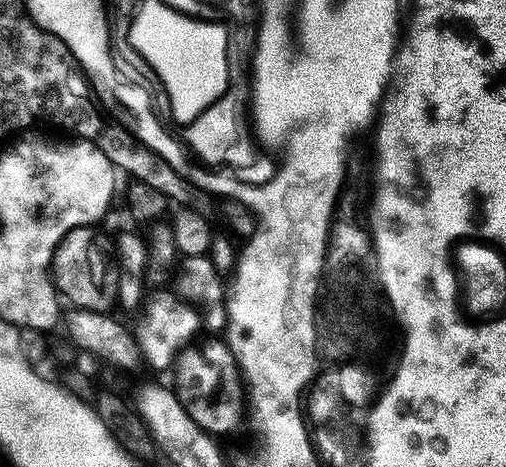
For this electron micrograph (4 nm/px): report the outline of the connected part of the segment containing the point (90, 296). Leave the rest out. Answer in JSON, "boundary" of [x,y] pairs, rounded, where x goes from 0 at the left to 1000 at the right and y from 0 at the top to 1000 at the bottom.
{"boundary":[[[186,484],[142,488],[107,535],[107,552],[97,576],[107,578],[105,610],[125,640],[140,649],[140,657],[156,664],[180,664],[192,672],[209,672],[227,662],[233,645],[233,610],[241,585],[233,580],[233,546],[223,507],[208,510],[192,501]]]}

